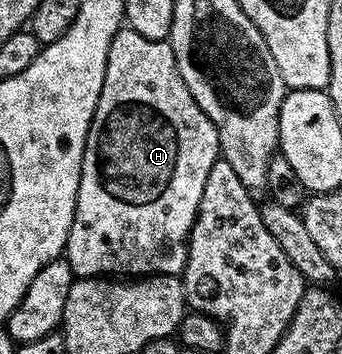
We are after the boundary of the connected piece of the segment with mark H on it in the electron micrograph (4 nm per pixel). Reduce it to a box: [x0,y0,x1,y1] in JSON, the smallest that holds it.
[63,29,221,279]

